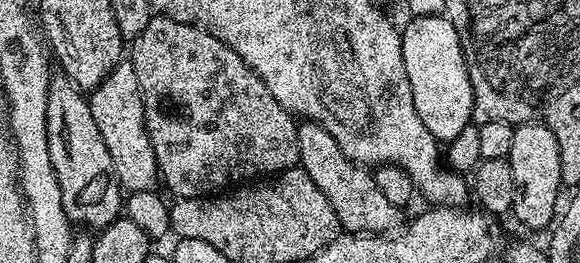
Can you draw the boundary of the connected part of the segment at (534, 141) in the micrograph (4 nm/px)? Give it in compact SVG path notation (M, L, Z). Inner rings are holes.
M540 121L514 126L513 132L515 137L511 140L511 153L508 158L511 173L515 177L512 218L517 218L523 226L530 227L533 231L540 227L548 228L558 214L557 198L563 192L559 141L555 141L555 133L551 133L551 129L547 129Z

